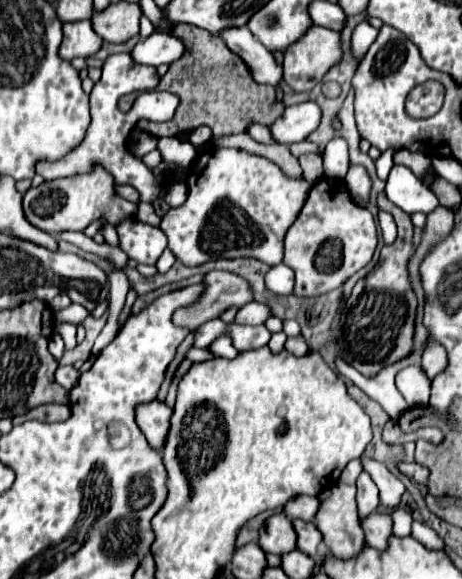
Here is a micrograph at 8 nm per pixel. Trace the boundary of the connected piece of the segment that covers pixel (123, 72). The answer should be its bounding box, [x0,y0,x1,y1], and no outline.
[36,54,162,202]

